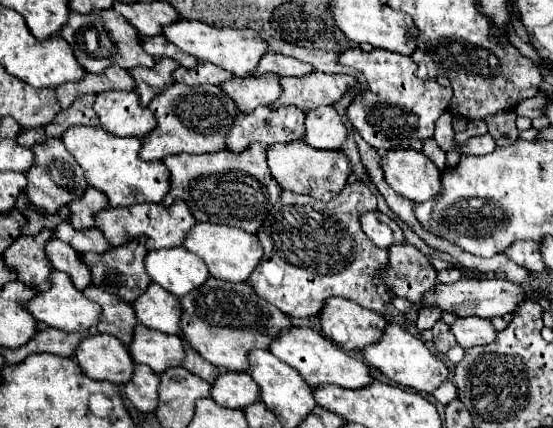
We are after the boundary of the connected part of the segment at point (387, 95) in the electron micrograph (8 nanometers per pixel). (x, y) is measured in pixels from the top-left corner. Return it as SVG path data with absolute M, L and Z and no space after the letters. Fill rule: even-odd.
M347 50L339 56L339 62L343 66L351 66L355 70L359 70L365 78L367 78L367 90L363 94L357 94L355 102L347 108L347 116L353 124L353 128L361 134L361 138L371 144L373 148L387 152L387 150L395 150L395 148L413 148L413 150L421 150L423 142L427 138L433 138L433 130L435 130L435 122L437 118L447 110L449 102L451 102L451 88L449 86L441 86L437 80L419 80L415 76L417 66L409 56L403 54L395 54L395 52L387 52L387 50L373 50L373 52L363 52L363 50Z

